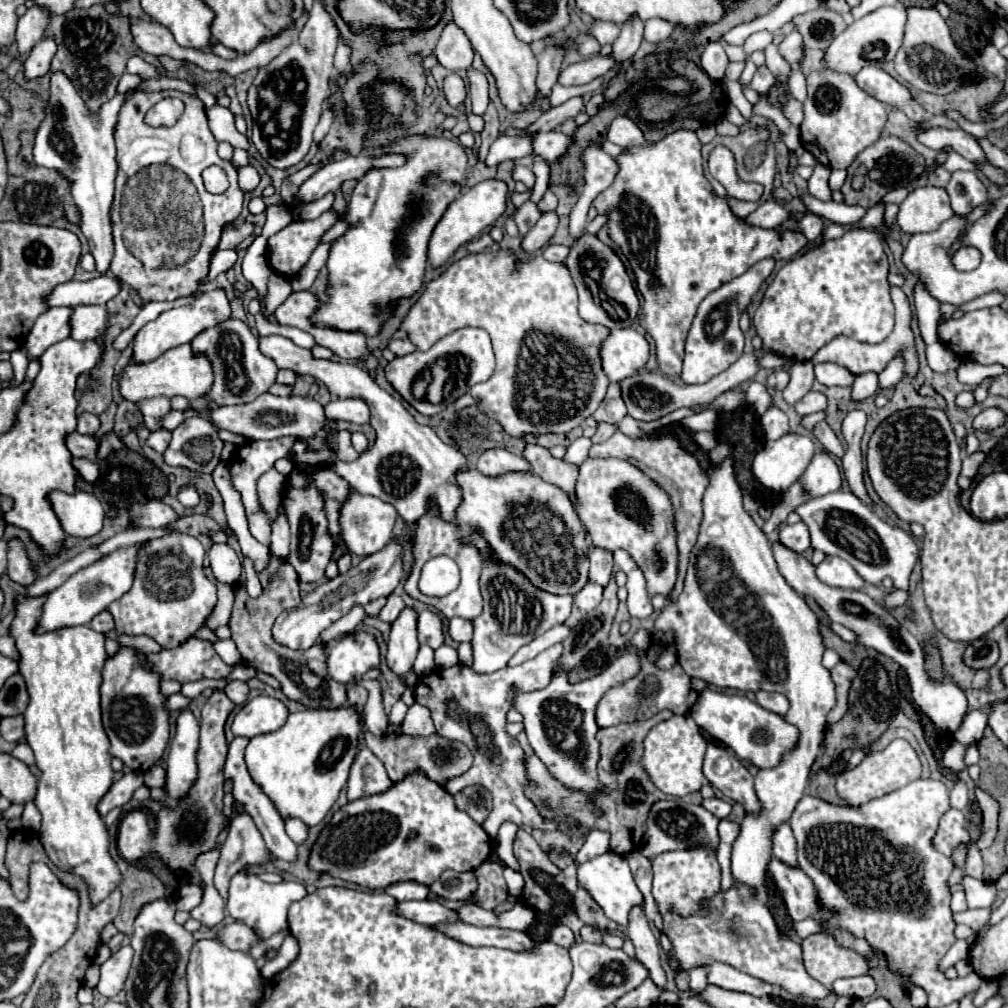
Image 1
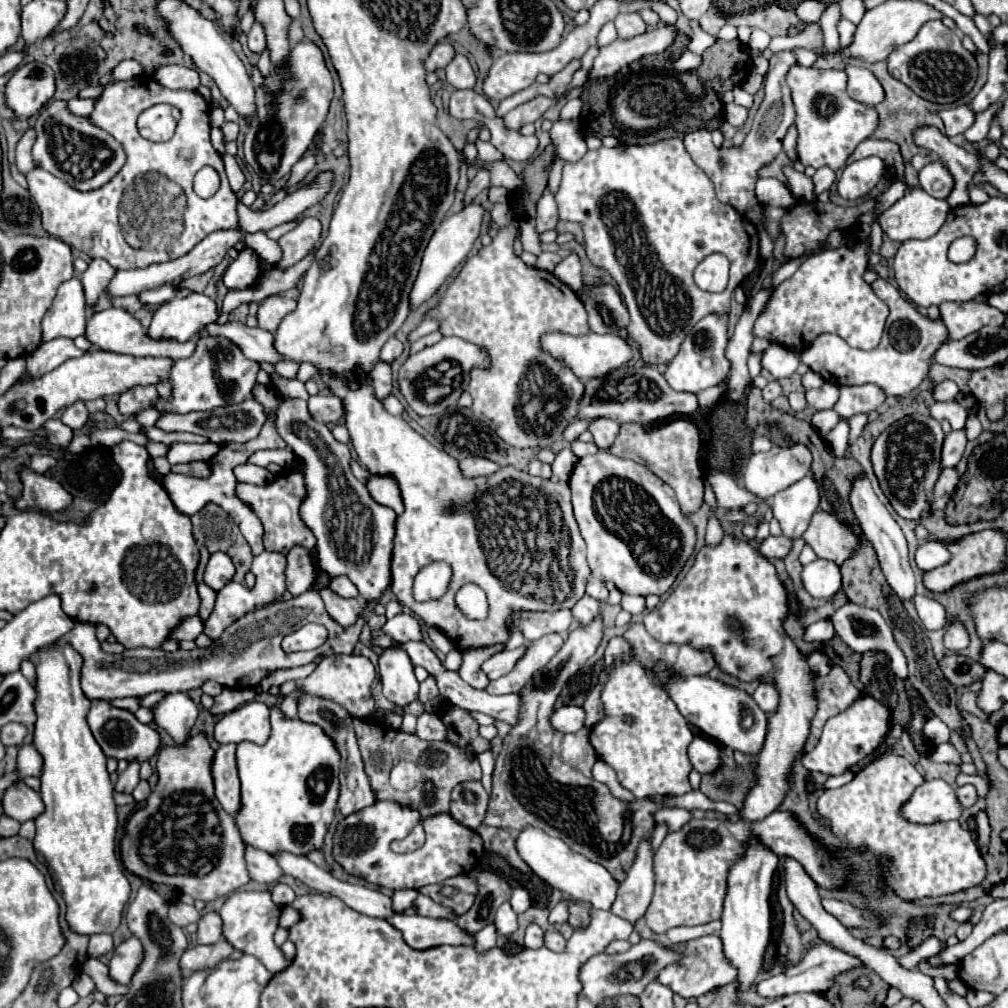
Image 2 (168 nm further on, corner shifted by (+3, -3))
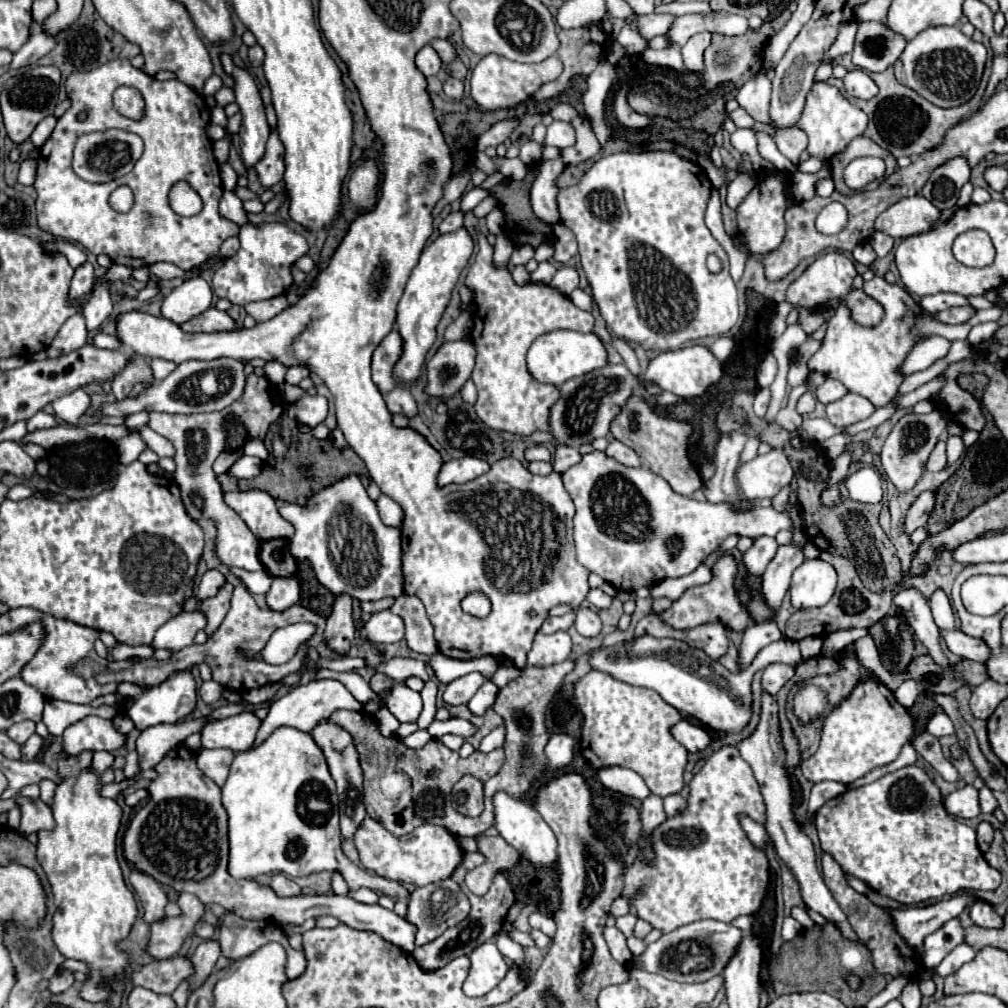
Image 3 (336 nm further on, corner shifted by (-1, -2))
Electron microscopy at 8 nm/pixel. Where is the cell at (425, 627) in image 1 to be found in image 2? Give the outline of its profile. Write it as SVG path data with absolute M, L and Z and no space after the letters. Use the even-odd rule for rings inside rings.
M397 614L383 626L383 632L389 634L397 642L409 642L409 640L423 640L423 630L419 620L413 614Z

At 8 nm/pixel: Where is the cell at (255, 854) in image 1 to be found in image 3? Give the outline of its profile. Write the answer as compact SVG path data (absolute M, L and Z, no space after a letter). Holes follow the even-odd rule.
M275 875L273 877L273 883L271 883L271 889L277 895L281 895L281 897L297 897L297 895L301 895L301 887L297 883L293 883L285 875Z

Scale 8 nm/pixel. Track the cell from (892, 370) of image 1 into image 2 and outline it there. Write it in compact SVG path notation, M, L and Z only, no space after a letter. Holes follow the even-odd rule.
M877 384L849 386L849 388L841 388L841 396L833 408L839 412L839 416L847 418L853 414L877 410L885 398L887 398L885 392L881 392Z

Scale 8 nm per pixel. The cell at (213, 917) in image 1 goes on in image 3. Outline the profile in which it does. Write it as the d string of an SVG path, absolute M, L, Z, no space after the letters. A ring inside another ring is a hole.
M205 941L201 943L195 953L191 955L191 963L193 963L193 975L189 977L189 991L201 987L201 983L213 973L215 961L221 955L219 943L217 941Z

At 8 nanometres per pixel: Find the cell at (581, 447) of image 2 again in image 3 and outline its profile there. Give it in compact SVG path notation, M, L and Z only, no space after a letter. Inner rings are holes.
M559 445L557 451L555 451L555 459L553 459L553 471L563 473L563 471L567 471L569 467L573 467L579 461L581 461L581 453L577 449Z

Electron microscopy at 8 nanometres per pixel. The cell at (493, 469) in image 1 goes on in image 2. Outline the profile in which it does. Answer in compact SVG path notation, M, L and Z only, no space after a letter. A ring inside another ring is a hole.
M471 456L471 458L465 458L459 462L461 464L461 470L465 476L491 476L493 472L497 472L501 466L493 460L485 460L481 456Z

